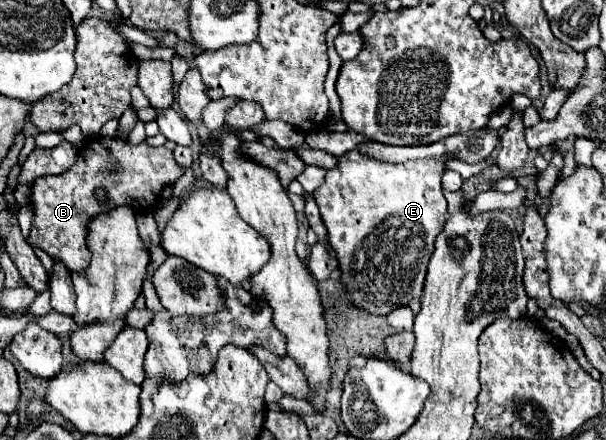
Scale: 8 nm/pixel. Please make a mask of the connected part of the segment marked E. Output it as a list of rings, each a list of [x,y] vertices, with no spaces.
[[[357,149],[345,153],[339,157],[339,167],[329,169],[325,175],[323,185],[313,193],[319,211],[321,211],[321,221],[327,227],[327,237],[329,237],[329,245],[335,251],[337,259],[339,259],[339,271],[341,271],[341,283],[343,287],[349,291],[353,305],[359,307],[361,311],[373,313],[373,315],[389,315],[393,309],[401,307],[401,305],[409,305],[413,299],[419,299],[423,295],[423,281],[425,281],[425,273],[427,273],[427,263],[429,257],[433,253],[433,243],[435,237],[441,233],[443,225],[445,225],[445,215],[447,215],[447,201],[443,197],[443,189],[441,189],[441,177],[445,173],[445,163],[441,159],[417,159],[417,161],[405,161],[405,163],[383,163],[371,157],[361,155]]]

